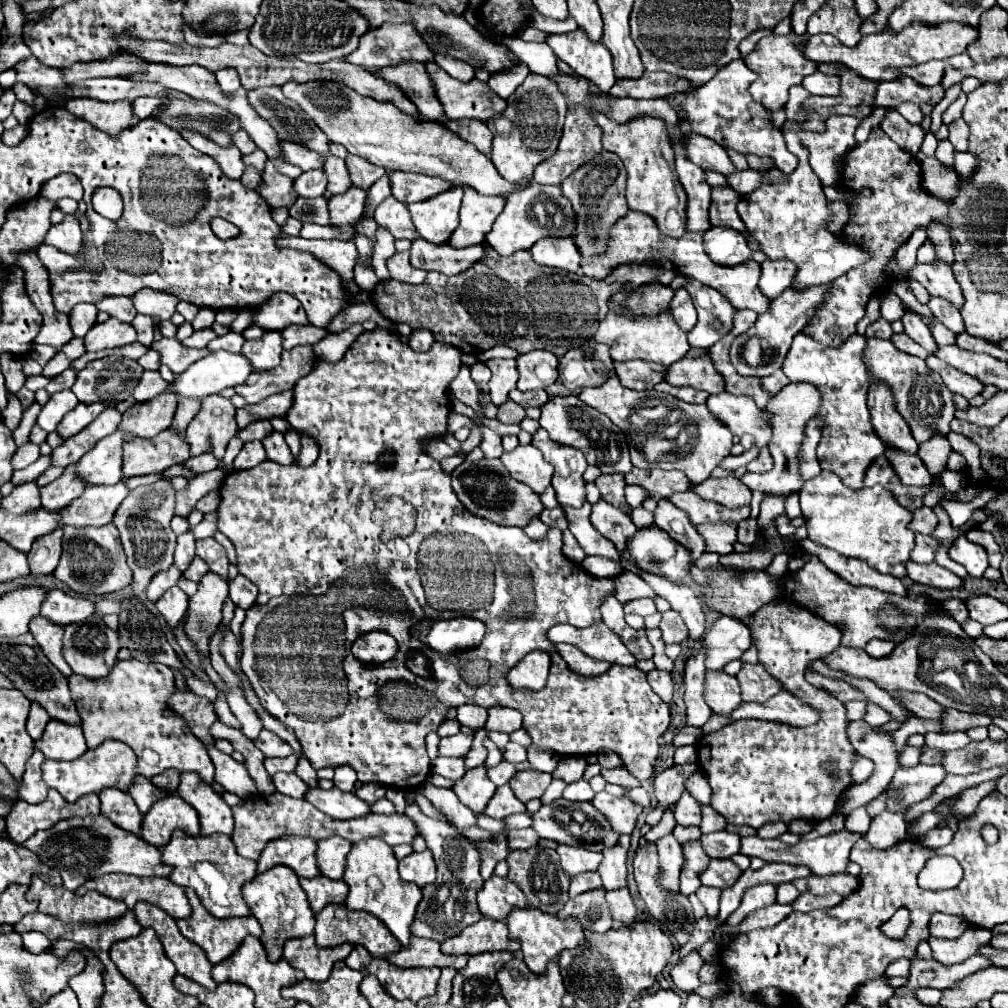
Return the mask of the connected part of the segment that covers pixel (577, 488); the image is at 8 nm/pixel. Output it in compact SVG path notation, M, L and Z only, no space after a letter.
M543 428L533 434L531 444L539 448L545 460L555 468L555 478L551 480L551 486L555 488L559 504L581 508L585 504L585 482L581 476L587 468L583 452L553 442Z

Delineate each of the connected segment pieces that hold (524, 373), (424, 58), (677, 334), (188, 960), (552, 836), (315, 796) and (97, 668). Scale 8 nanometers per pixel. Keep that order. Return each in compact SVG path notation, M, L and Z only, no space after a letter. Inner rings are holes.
M533 350L527 354L521 354L517 358L517 370L519 370L519 382L517 382L517 390L539 390L539 388L547 388L549 384L557 382L557 356L553 352L547 350Z
M383 24L381 28L365 32L363 40L359 42L359 48L345 58L345 62L363 66L367 70L381 70L385 66L397 66L407 60L423 64L433 60L433 52L427 48L427 44L423 44L423 40L419 40L419 36L415 36L415 28L411 28L411 24Z
M661 312L657 318L643 318L643 316L635 318L635 320L629 320L623 316L605 318L605 322L599 324L599 330L593 338L595 338L595 342L607 344L611 350L611 358L617 362L641 358L641 360L669 366L675 360L681 360L691 348L687 342L687 334L677 328L677 324L669 312Z
M147 902L135 904L133 914L135 914L135 920L141 924L141 928L153 928L153 930L155 930L155 934L159 936L159 940L161 940L161 944L163 944L165 956L175 964L177 974L181 974L181 976L185 976L185 978L189 978L189 980L205 986L207 990L215 990L215 988L217 988L217 984L215 984L213 978L211 978L211 968L213 968L213 966L211 966L211 962L207 960L205 952L203 952L197 944L189 942L189 940L179 932L179 928L177 928L177 924L175 924L175 920L173 920L171 916L167 916L161 908L155 908L155 906L147 904Z
M559 798L551 804L543 804L535 814L531 814L531 818L533 818L531 828L539 834L539 838L549 838L549 840L555 840L557 844L579 846L579 848L601 852L603 848L613 846L619 838L617 832L611 832L611 828L607 828L607 822L603 820L603 816L599 816L599 812L595 812L595 808L589 802L569 802L565 798ZM577 812L579 816L583 816L583 822L577 822L575 818Z
M309 788L307 802L315 804L321 812L325 812L331 818L339 820L349 820L349 818L359 818L371 812L371 806L363 802L357 794L353 792L341 792L339 788L323 790L323 788Z
M89 616L87 620L83 620L83 624L71 624L65 628L65 636L63 636L63 656L67 660L67 664L73 668L75 674L81 674L85 678L103 678L111 672L111 668L117 662L117 652L121 650L119 646L119 636L117 632L113 632L111 628L107 628L107 624L99 618L99 616Z

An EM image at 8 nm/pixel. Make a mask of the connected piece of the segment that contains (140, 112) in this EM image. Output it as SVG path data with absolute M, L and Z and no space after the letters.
M141 96L141 98L137 98L135 100L135 114L139 116L139 118L147 118L147 116L151 116L151 112L155 110L155 108L159 108L159 104L165 104L165 98L149 98L149 96Z

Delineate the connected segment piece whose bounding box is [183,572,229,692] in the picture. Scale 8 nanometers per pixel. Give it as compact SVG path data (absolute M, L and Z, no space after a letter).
M211 572L203 576L203 580L199 582L199 590L189 600L187 622L183 626L187 638L195 644L195 648L199 648L197 652L201 654L201 664L207 676L217 684L221 692L225 692L225 684L209 662L209 640L221 624L221 606L227 594L227 582L223 578Z

